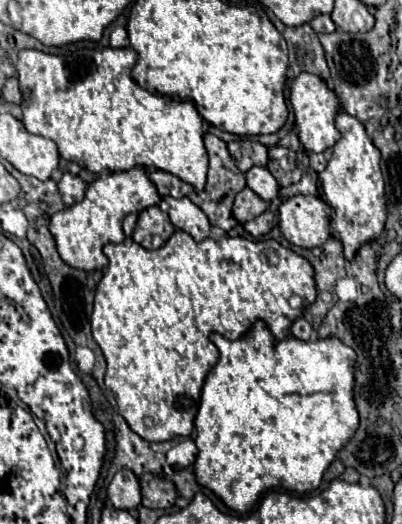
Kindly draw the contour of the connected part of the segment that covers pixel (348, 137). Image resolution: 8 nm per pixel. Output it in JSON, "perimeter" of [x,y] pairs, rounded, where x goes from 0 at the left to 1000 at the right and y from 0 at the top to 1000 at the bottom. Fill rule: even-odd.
{"perimeter":[[[846,212],[836,223],[836,242],[851,261],[836,269],[826,300],[811,323],[796,330],[796,349],[811,387],[831,399],[821,426],[826,441],[851,460],[856,490],[876,498],[905,464],[950,452],[960,429],[960,368],[955,338],[945,330],[945,288],[910,258],[905,239],[861,212]]]}

